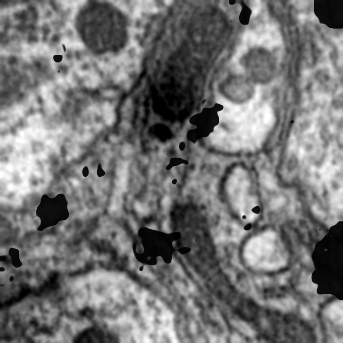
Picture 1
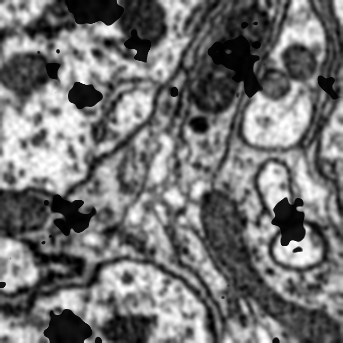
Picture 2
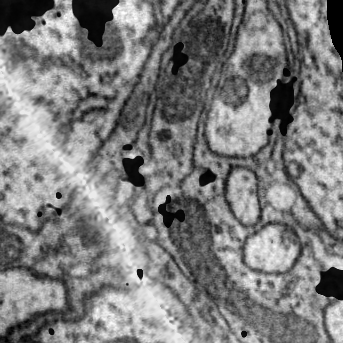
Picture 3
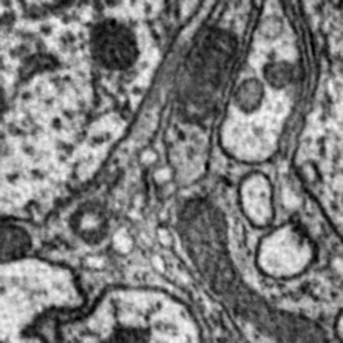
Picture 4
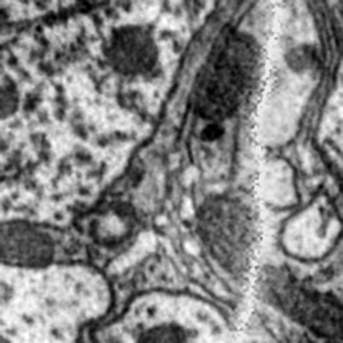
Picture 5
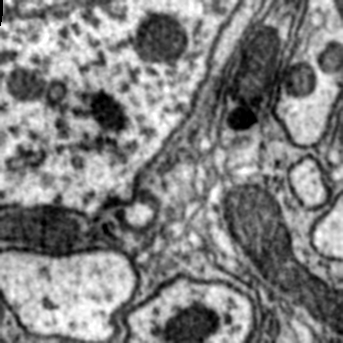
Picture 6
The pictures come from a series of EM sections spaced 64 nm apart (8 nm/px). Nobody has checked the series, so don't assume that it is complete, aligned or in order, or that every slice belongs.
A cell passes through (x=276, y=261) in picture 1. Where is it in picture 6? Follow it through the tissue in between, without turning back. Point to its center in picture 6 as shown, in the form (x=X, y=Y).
(x=339, y=233)

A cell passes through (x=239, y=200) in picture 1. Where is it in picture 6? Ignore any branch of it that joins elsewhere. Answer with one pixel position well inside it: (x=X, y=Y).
(x=305, y=179)

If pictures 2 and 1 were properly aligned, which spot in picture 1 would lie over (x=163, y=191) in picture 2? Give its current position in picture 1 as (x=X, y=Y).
(x=132, y=200)

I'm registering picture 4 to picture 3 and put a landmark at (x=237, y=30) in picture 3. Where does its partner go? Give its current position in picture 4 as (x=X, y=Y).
(x=250, y=35)

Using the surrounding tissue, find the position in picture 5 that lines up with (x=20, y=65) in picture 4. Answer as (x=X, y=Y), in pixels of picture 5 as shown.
(x=37, y=70)

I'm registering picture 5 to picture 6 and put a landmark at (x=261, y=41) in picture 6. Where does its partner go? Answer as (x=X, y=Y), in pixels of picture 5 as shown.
(x=236, y=54)

